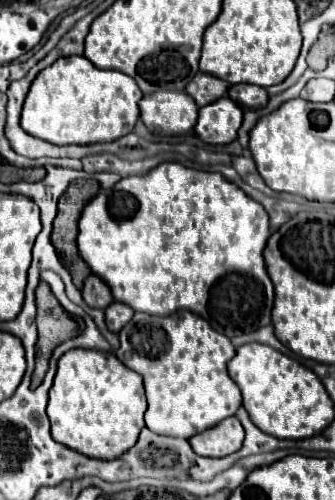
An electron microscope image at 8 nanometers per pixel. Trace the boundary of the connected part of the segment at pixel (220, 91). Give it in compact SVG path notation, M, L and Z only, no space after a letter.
M198 73L188 85L186 85L186 93L194 97L194 101L198 103L198 107L204 107L208 103L214 103L216 99L224 97L228 93L228 83L224 83L222 79L214 77L214 75L206 75L206 73Z

